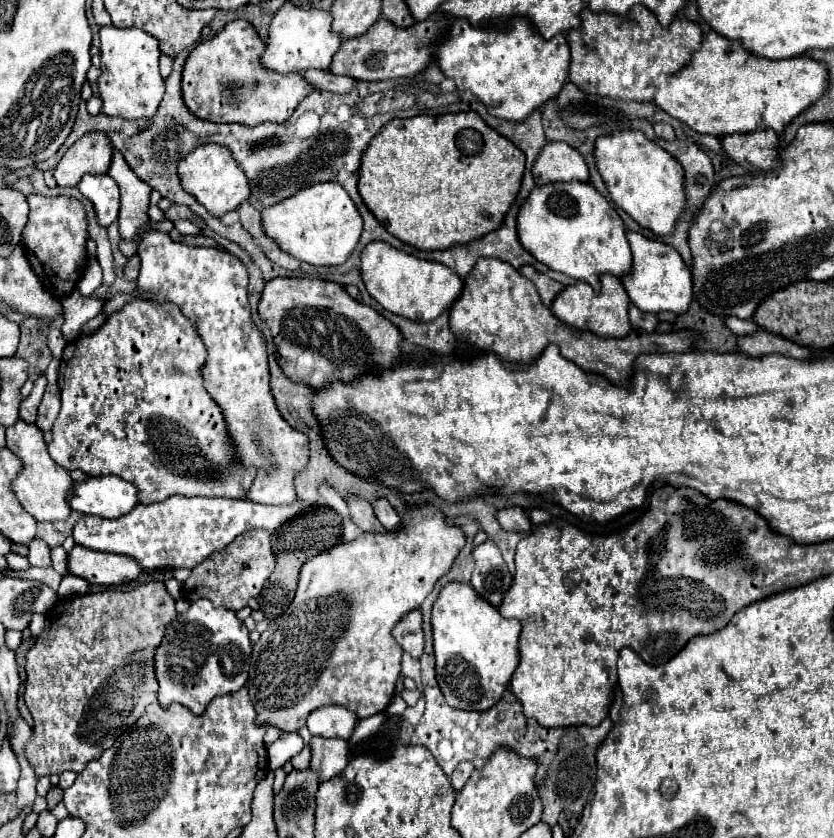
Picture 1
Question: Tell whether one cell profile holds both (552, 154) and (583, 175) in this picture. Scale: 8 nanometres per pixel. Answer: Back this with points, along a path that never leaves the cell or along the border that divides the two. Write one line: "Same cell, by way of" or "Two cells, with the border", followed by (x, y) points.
Same cell, by way of (567, 163)

